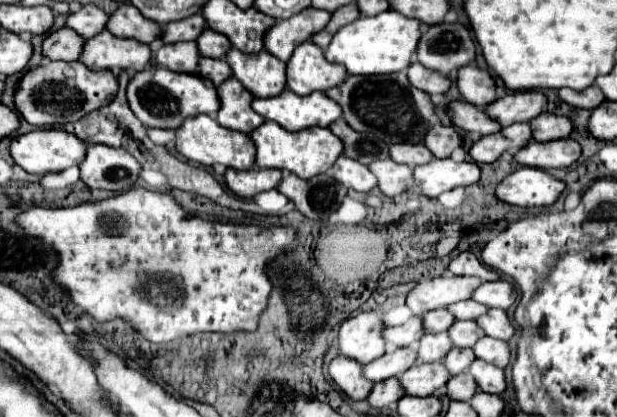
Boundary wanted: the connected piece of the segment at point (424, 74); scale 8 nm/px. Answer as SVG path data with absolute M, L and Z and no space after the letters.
M413 62L409 66L407 74L409 74L409 82L415 88L419 88L419 90L431 94L431 96L433 94L443 94L443 92L447 92L451 88L451 80L447 76L443 76L443 74L439 74L435 70L429 70L419 62Z

